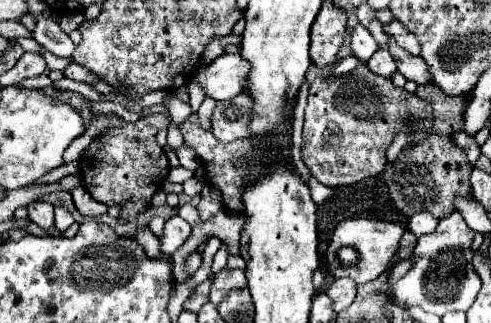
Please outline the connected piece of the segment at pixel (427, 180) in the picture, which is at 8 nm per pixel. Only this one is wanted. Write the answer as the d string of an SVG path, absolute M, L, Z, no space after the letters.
M431 133L425 137L425 143L405 149L399 155L397 163L385 169L383 181L389 187L389 195L401 213L411 217L415 213L429 211L437 219L443 219L449 217L453 211L457 211L455 207L457 195L467 199L473 197L469 183L471 171L473 167L467 165L463 149L459 149L451 137L441 137Z

